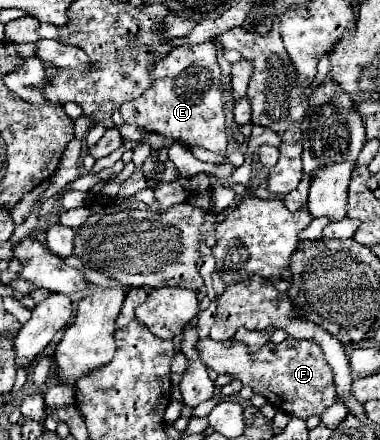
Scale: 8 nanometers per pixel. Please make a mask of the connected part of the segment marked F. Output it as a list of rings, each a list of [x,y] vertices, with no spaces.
[[[201,338],[195,348],[201,362],[217,374],[229,374],[231,378],[241,380],[245,386],[251,386],[253,392],[265,396],[277,410],[295,414],[303,420],[313,414],[321,416],[321,412],[337,400],[333,372],[323,358],[323,350],[313,340],[285,338],[281,344],[267,342],[255,354],[249,354],[245,344],[231,340],[215,342],[211,338]]]

